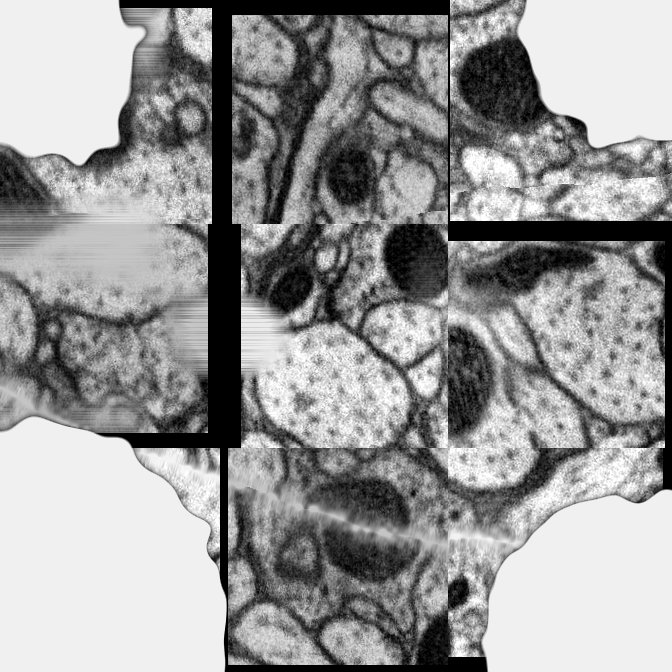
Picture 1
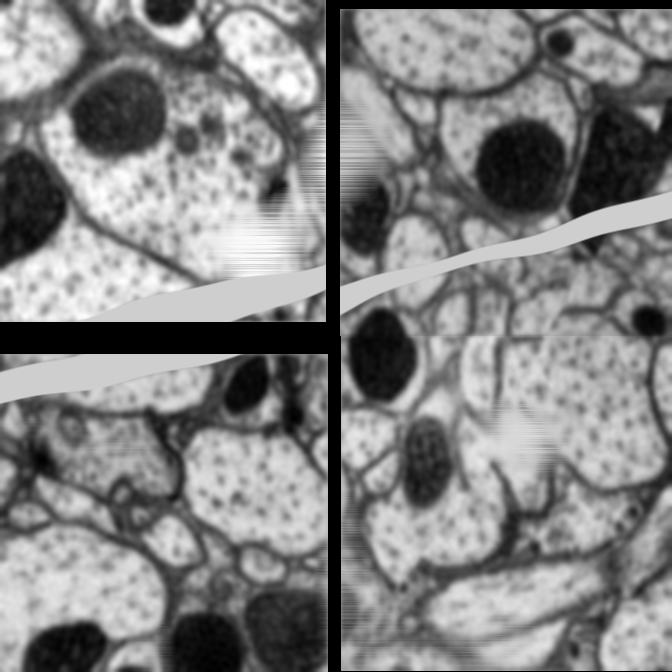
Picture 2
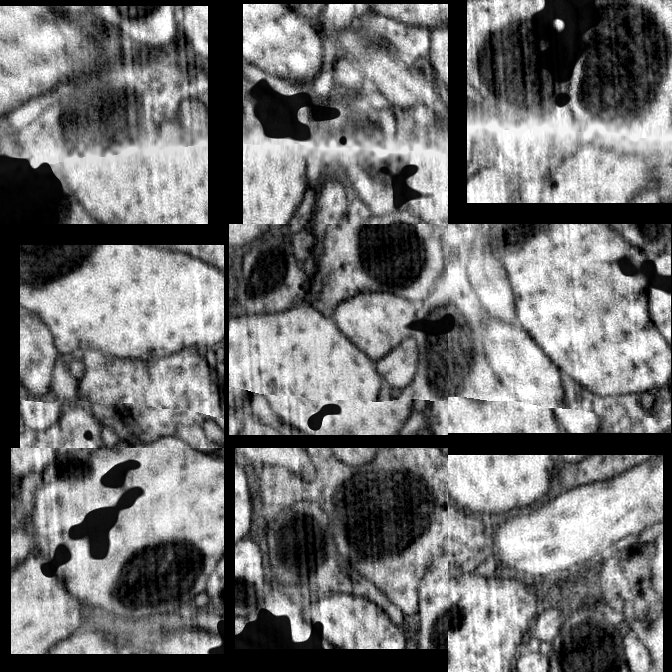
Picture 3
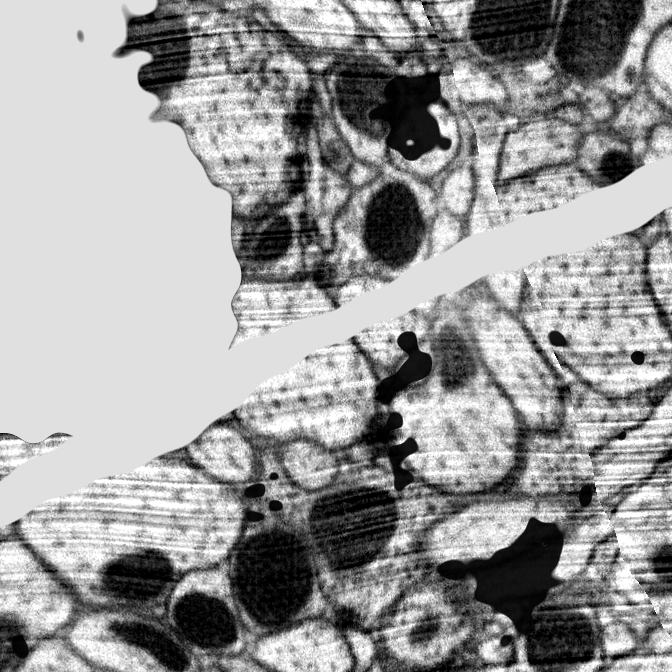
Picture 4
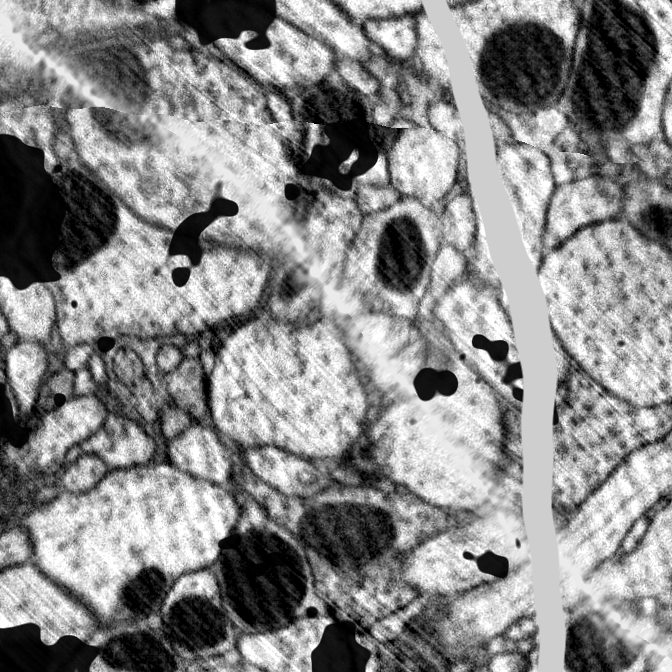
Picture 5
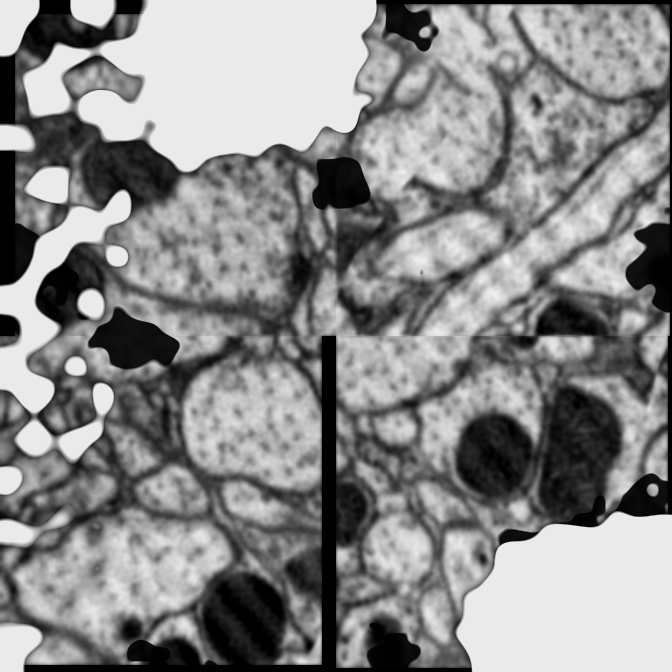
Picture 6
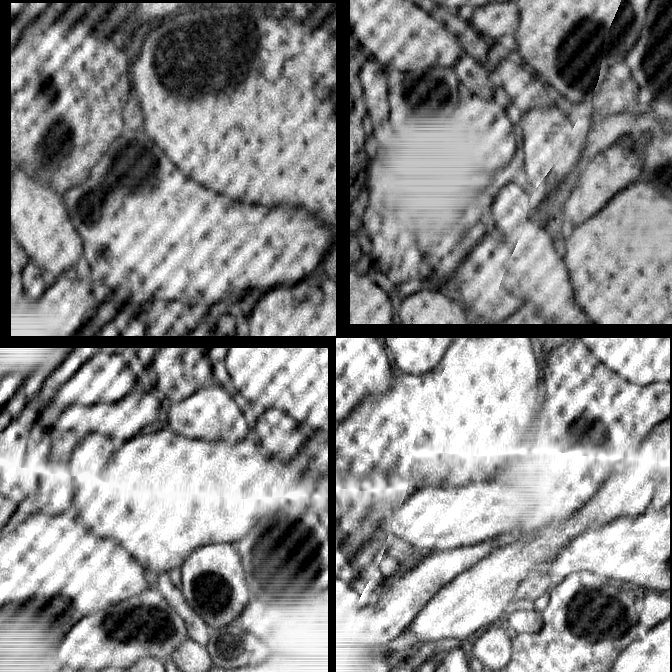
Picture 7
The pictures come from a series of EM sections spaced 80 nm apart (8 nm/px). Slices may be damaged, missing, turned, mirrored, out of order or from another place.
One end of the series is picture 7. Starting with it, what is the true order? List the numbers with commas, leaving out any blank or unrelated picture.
7, 6, 5, 4, 2, 3, 1

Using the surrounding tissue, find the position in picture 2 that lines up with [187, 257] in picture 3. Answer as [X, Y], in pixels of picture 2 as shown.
[139, 254]

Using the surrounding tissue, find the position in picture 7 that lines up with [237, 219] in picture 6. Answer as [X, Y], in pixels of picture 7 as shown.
[300, 126]

